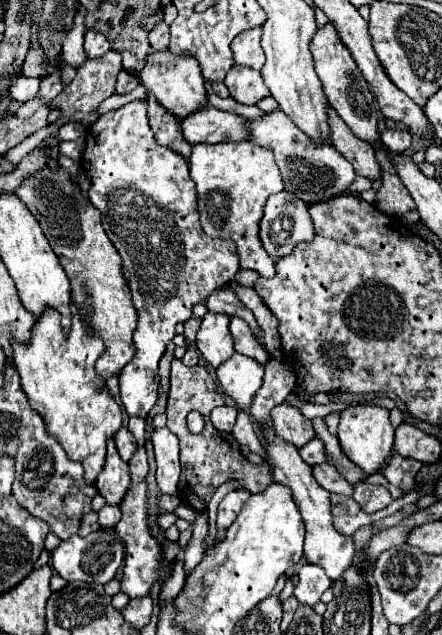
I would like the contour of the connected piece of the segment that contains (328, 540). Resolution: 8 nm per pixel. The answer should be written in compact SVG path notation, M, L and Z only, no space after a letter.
M271 423L261 433L265 437L263 443L265 443L265 449L267 449L267 455L269 455L267 461L273 465L273 479L291 489L293 501L295 501L295 505L301 511L301 517L303 517L303 523L305 523L305 529L307 529L307 535L305 535L305 553L303 553L305 561L321 565L325 569L325 573L333 581L341 579L343 573L351 567L355 547L351 545L349 537L345 537L345 535L341 535L341 533L337 533L333 529L333 515L331 515L329 491L325 491L315 481L315 477L311 475L311 467L301 461L299 451L295 451L293 445L287 445L287 441L279 441L279 437L275 437L275 431L273 431Z

